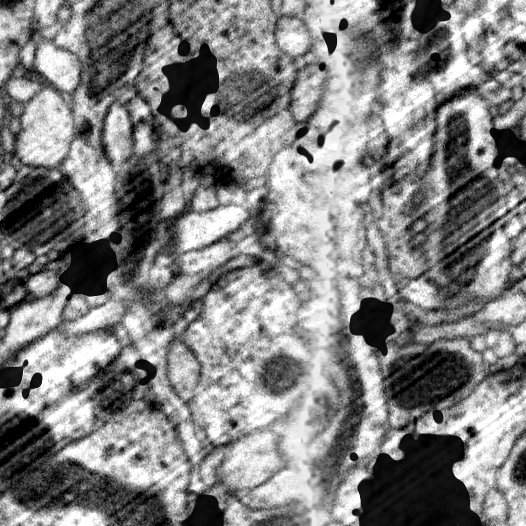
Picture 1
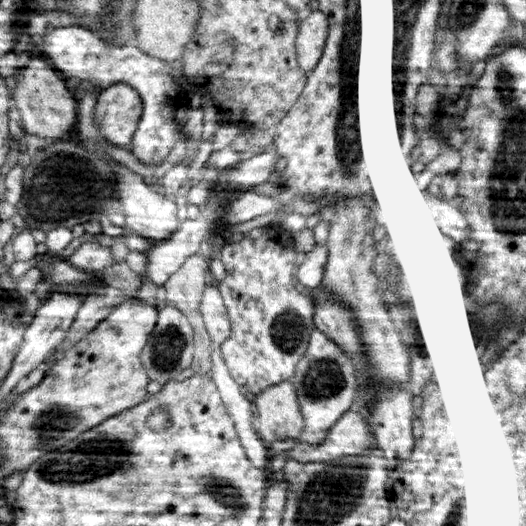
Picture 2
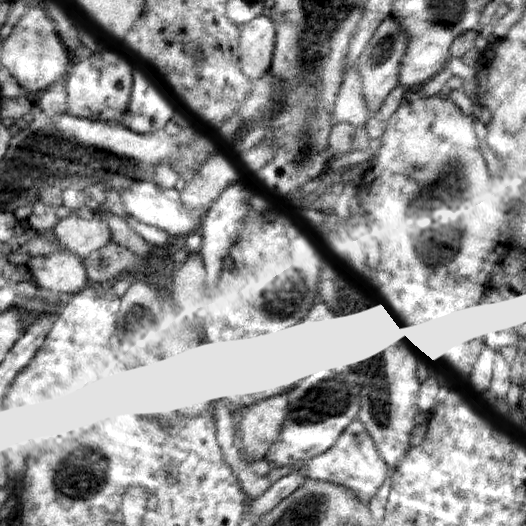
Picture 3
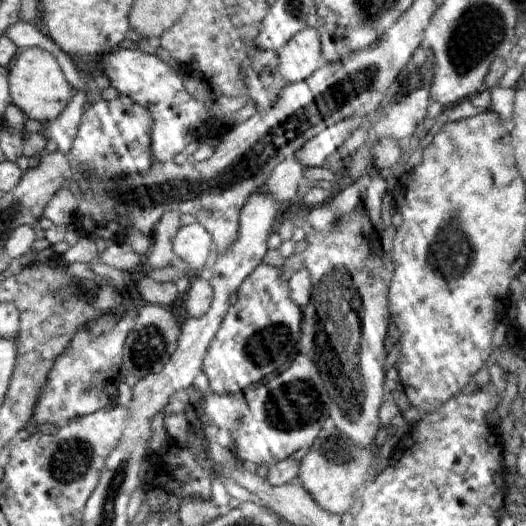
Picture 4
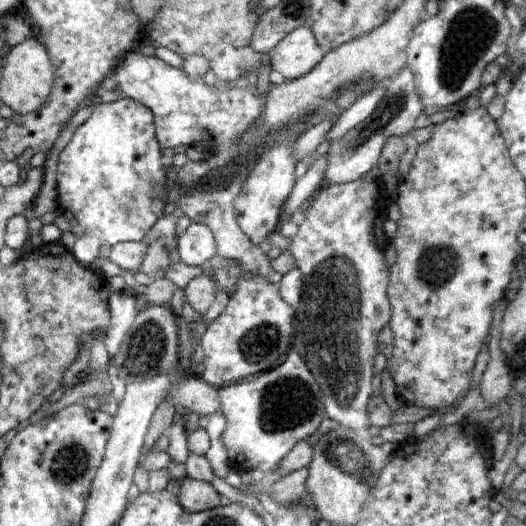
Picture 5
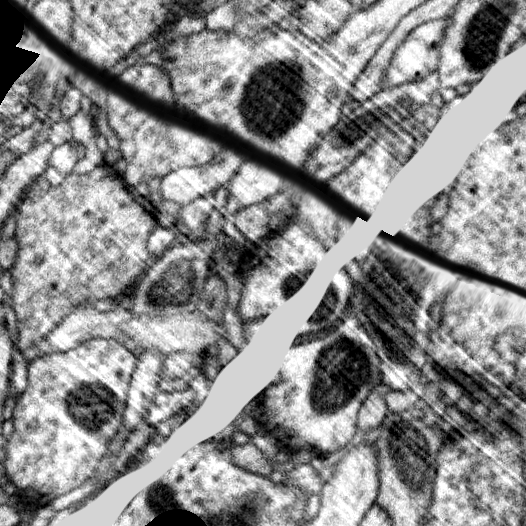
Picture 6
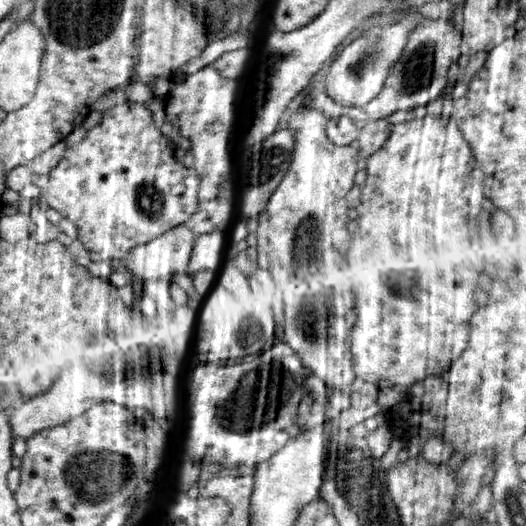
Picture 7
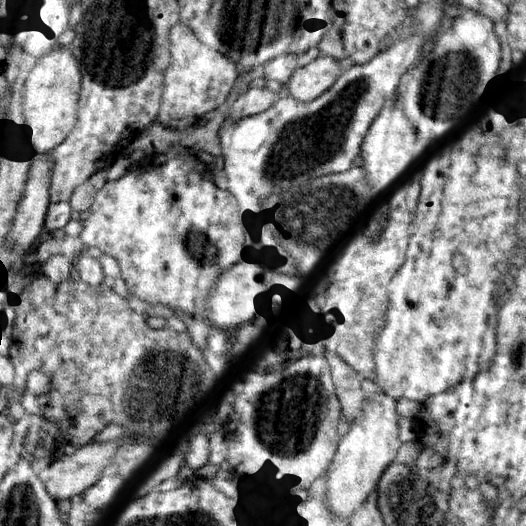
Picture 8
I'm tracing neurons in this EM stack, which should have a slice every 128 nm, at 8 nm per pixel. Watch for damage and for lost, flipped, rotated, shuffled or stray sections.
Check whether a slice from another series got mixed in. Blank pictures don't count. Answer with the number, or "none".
none

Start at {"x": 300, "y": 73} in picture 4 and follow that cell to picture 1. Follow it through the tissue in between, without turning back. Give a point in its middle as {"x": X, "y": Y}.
{"x": 307, "y": 89}

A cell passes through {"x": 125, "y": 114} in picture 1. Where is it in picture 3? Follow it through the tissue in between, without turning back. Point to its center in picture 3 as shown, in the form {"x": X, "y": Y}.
{"x": 104, "y": 85}

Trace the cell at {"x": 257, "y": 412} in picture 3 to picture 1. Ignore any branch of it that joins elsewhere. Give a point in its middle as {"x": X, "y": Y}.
{"x": 247, "y": 464}

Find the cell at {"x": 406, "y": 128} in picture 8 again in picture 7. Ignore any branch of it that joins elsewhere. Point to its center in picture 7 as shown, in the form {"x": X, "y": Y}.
{"x": 301, "y": 238}

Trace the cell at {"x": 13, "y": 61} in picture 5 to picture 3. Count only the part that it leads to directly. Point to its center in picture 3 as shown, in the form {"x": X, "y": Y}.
{"x": 34, "y": 52}

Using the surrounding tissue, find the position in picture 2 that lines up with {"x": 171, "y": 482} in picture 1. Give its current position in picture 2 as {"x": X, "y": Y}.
{"x": 230, "y": 442}

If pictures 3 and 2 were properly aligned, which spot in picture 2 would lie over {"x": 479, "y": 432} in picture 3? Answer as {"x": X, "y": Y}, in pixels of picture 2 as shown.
{"x": 509, "y": 405}

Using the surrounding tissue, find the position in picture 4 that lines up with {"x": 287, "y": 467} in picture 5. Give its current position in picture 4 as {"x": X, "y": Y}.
{"x": 287, "y": 467}

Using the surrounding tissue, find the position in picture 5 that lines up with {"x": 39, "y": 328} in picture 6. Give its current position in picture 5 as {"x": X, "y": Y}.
{"x": 14, "y": 397}

